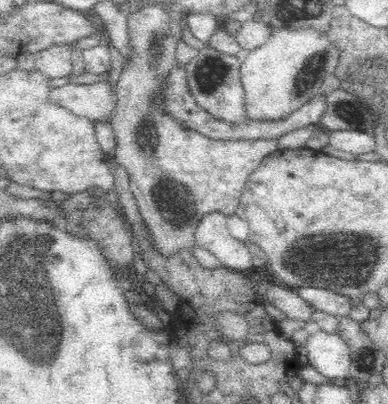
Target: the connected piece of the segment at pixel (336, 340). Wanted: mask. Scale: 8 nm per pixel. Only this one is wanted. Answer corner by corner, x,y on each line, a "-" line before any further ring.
316,330
308,336
304,348
308,352
310,366
314,366
322,376
326,376
328,382
342,382
350,376
352,354
342,336

